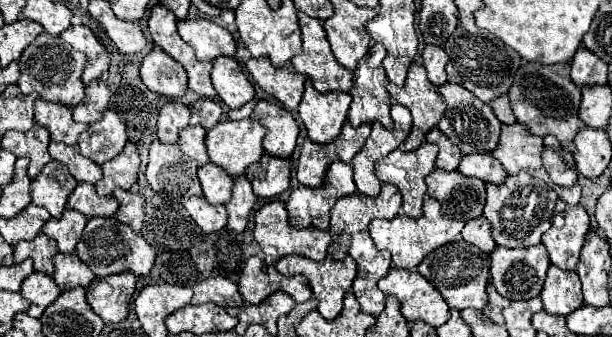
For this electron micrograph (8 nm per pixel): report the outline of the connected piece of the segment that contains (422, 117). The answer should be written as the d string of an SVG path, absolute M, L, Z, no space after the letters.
M412 65L404 87L388 83L388 93L392 103L400 103L412 113L412 131L404 141L406 151L414 151L424 143L424 135L438 125L444 117L444 103L436 87L428 81L426 69L422 65Z

